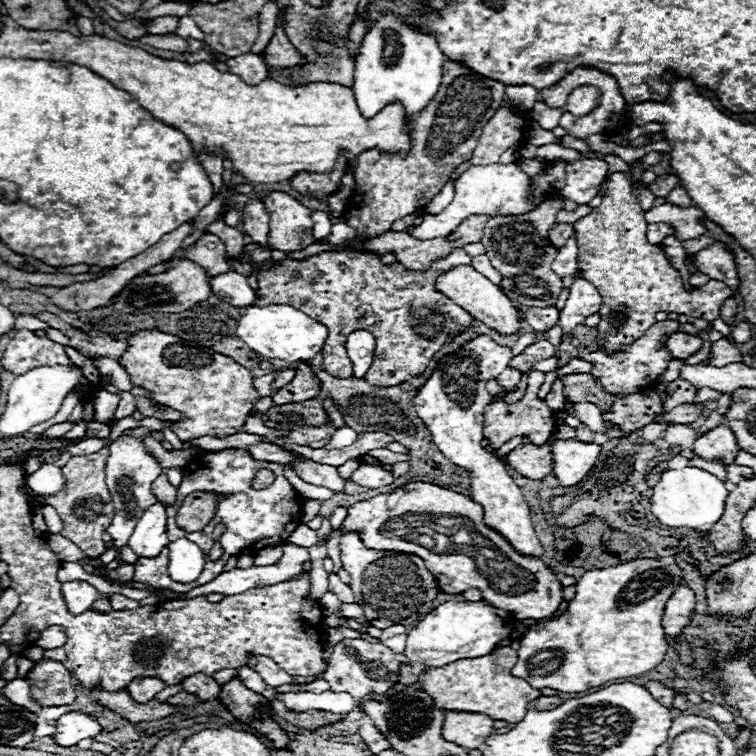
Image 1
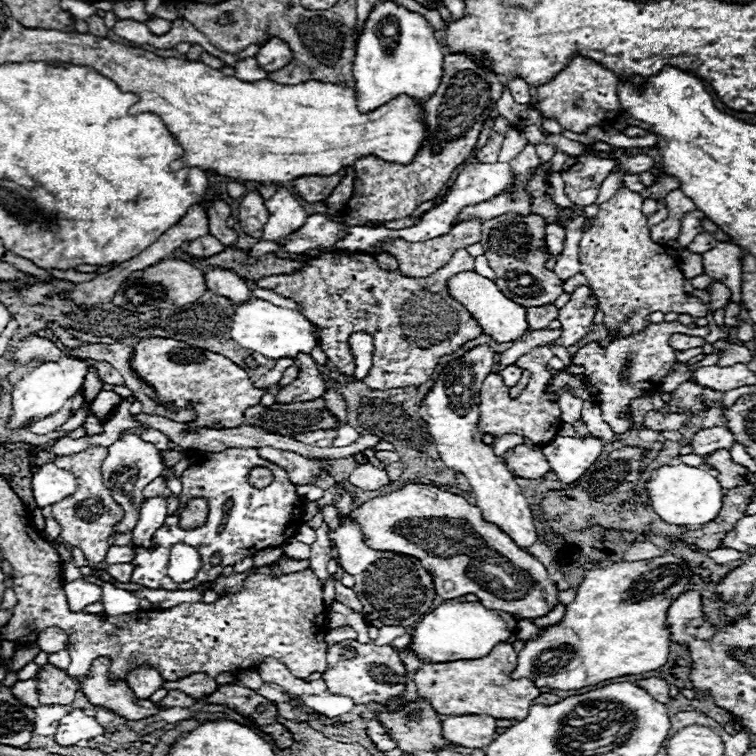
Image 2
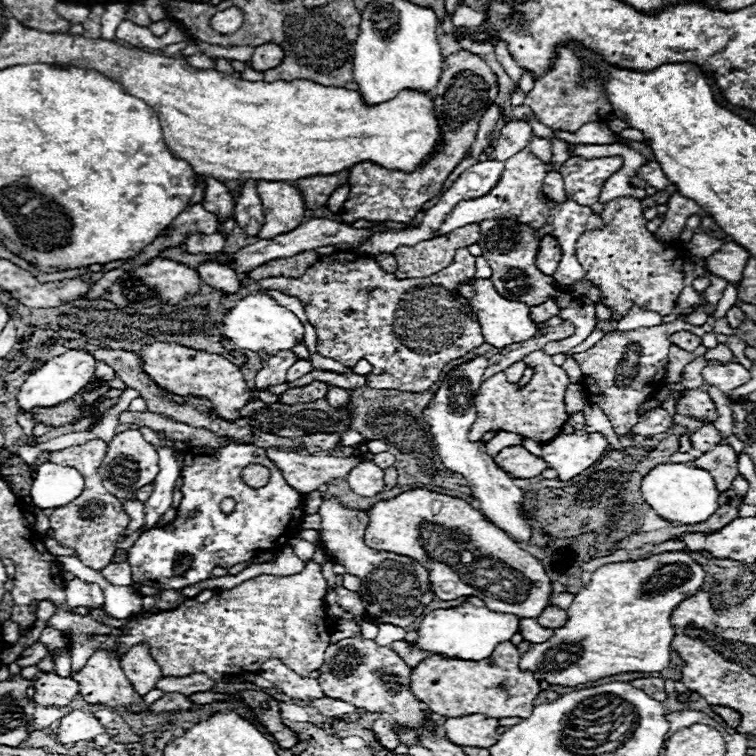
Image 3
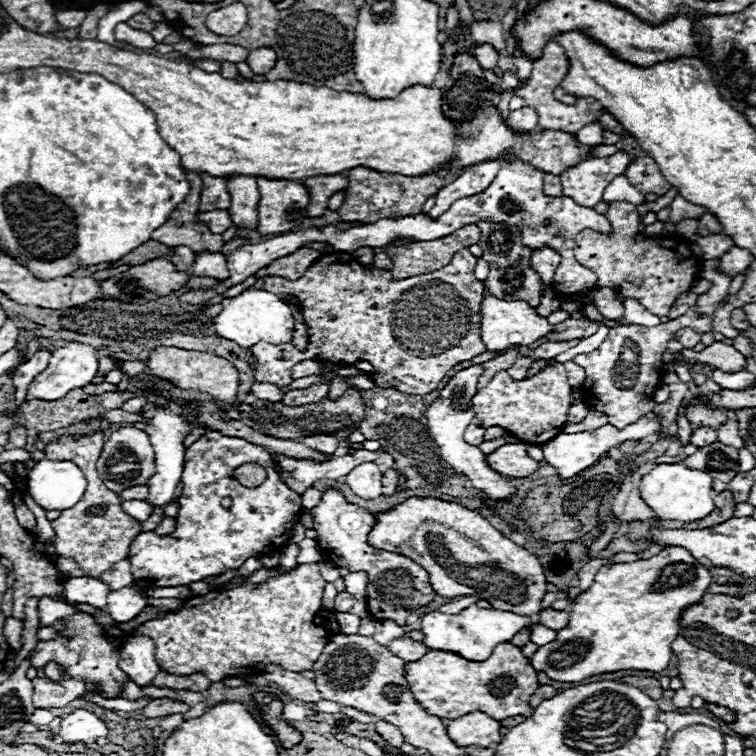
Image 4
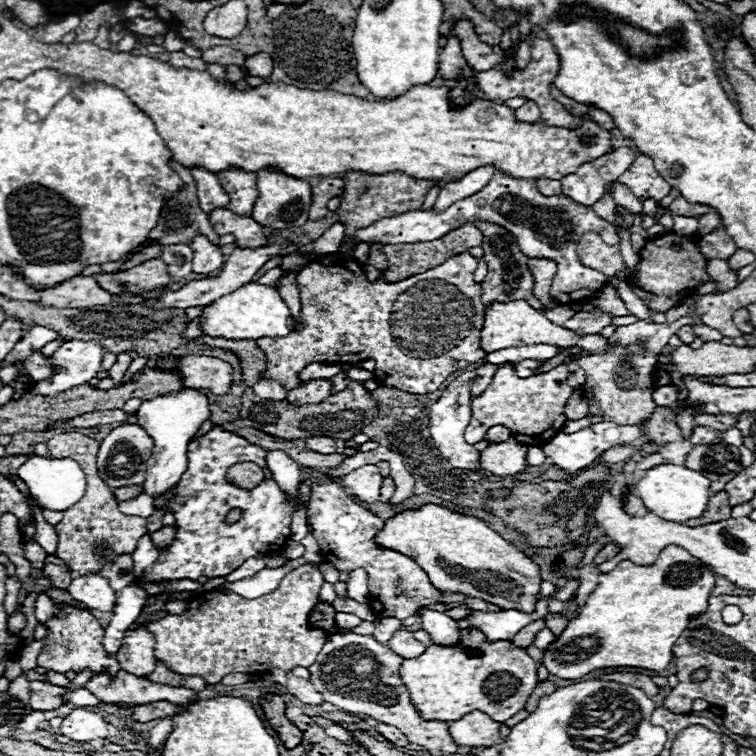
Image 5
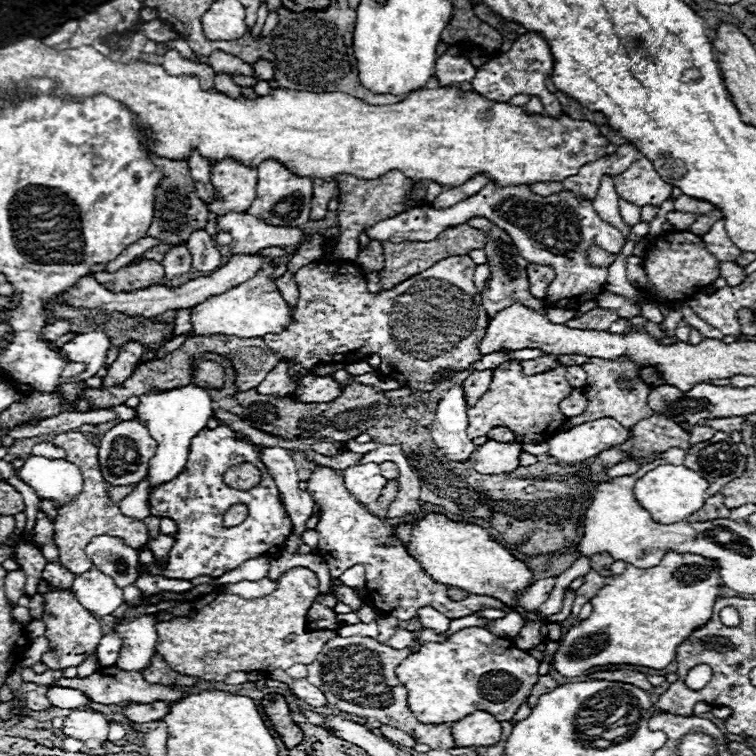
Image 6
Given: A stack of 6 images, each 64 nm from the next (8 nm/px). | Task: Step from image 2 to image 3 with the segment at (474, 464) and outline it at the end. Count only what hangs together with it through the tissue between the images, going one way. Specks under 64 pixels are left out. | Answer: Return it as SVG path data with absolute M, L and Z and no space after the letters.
M476 356L474 360L468 360L456 368L452 368L446 378L442 380L440 388L436 390L434 398L430 404L424 408L424 420L430 424L430 432L434 436L438 456L442 464L452 470L462 474L470 488L472 496L478 500L478 508L484 514L484 518L492 520L492 524L500 526L508 536L514 540L528 542L532 536L532 526L528 520L528 514L524 512L524 494L522 490L514 484L514 478L500 470L500 466L494 462L494 458L486 452L484 442L470 442L468 432L472 424L476 422L476 390L482 384L484 370L488 368L488 358L486 356Z

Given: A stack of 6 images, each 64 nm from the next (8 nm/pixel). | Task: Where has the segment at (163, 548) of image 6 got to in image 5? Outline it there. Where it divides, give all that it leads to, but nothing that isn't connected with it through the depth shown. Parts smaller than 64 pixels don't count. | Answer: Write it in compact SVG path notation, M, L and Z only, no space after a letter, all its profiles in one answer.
M162 526L160 530L152 532L152 542L158 546L158 548L166 548L172 540L174 540L174 534L176 534L176 528L174 526Z

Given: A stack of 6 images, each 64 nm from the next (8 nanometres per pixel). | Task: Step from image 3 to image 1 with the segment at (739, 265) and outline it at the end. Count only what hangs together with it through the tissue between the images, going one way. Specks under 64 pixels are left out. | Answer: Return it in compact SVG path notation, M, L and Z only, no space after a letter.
M712 244L692 254L692 264L712 280L720 280L726 286L730 286L732 292L738 290L738 272L732 252L726 250L722 244Z

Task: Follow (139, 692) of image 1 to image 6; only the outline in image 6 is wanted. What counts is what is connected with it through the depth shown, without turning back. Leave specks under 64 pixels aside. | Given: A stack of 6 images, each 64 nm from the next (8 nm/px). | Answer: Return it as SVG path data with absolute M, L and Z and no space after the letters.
M138 616L132 622L122 622L116 626L116 632L122 638L122 650L118 654L116 666L128 672L142 672L152 654L156 652L156 620L152 616Z

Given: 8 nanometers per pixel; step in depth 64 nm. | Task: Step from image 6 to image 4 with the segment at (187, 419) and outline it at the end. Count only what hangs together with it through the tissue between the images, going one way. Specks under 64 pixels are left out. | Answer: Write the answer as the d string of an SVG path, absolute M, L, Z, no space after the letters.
M148 402L142 408L142 416L150 418L150 424L148 424L146 432L148 432L150 440L152 440L154 452L156 452L156 474L148 480L148 486L150 486L148 502L152 504L152 508L164 508L164 506L170 504L170 500L174 498L174 490L176 490L176 486L180 482L182 470L184 470L184 454L186 454L186 450L182 446L182 440L190 434L192 422L184 420L178 412L180 412L178 404L170 404L170 410L162 410L162 408L154 408L154 404Z

